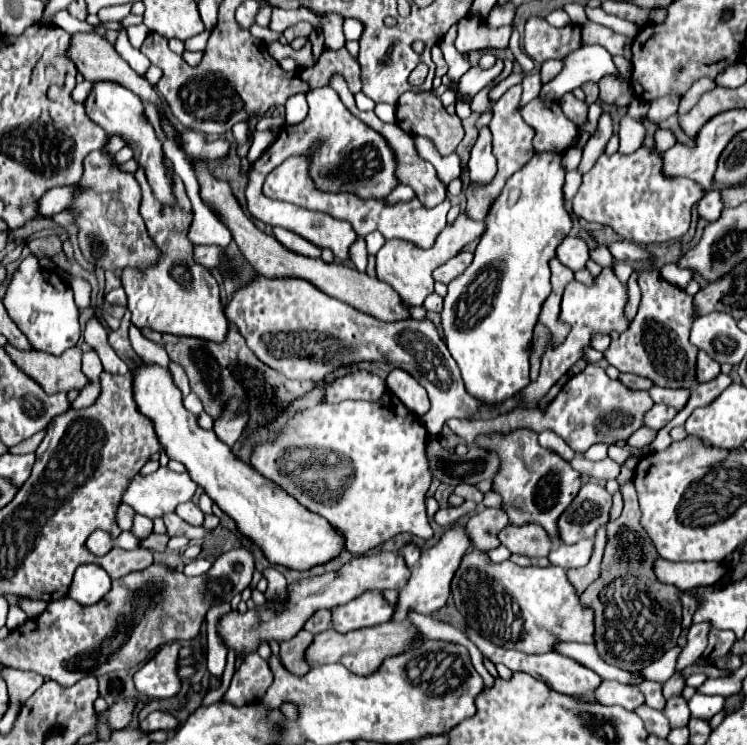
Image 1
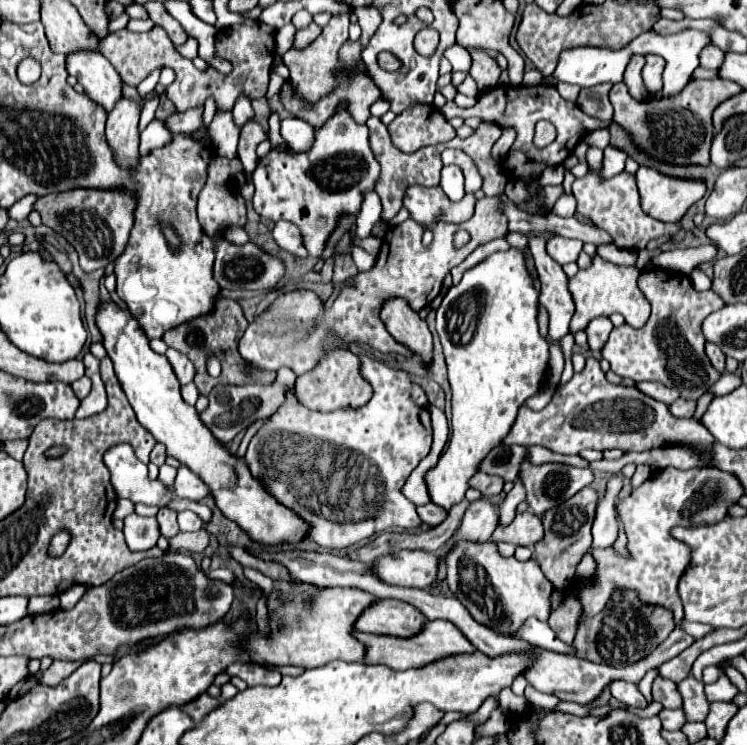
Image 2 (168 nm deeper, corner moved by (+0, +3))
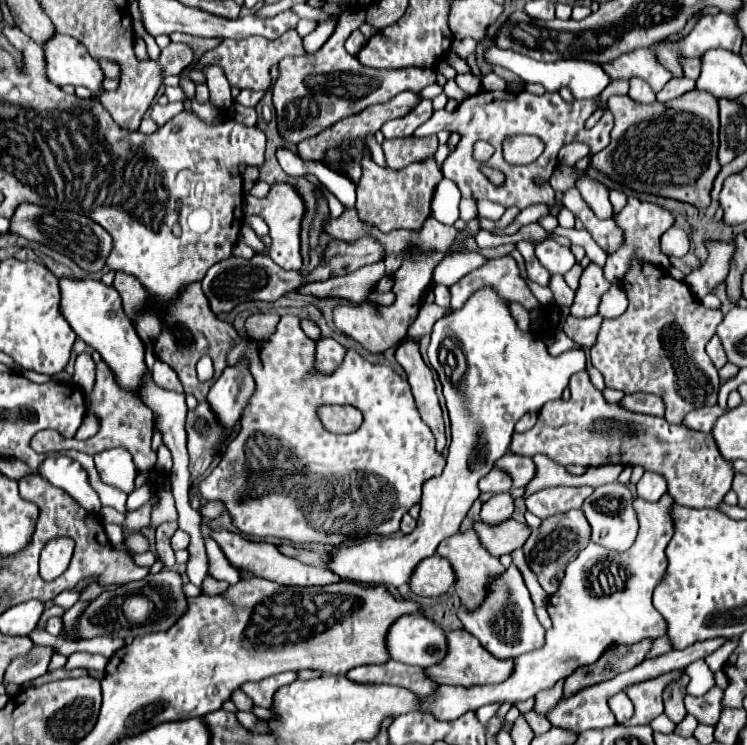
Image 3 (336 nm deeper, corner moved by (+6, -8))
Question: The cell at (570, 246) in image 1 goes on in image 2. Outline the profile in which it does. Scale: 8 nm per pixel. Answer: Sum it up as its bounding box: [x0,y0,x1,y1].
[546,236,582,264]

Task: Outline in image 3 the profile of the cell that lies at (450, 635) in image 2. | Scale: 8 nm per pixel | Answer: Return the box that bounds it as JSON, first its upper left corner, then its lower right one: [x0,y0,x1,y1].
[424,629,512,685]

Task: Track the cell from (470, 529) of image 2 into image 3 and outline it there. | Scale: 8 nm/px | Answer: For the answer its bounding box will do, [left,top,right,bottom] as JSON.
[480,493,514,527]

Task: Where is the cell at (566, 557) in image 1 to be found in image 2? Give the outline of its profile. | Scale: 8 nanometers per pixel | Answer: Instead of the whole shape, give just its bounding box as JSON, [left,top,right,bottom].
[592,476,624,548]

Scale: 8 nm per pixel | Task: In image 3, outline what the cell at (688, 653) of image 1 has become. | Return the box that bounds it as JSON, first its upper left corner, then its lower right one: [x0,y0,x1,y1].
[626,671,684,725]

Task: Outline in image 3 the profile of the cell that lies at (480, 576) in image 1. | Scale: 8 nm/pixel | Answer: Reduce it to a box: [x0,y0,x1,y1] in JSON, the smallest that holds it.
[438,531,504,611]

